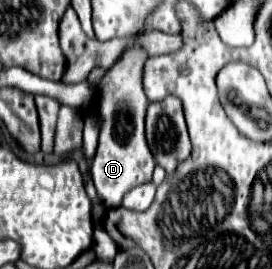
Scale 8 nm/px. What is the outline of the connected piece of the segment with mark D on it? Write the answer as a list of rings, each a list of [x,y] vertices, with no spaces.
[[[135,42],[125,54],[105,72],[99,90],[99,116],[103,118],[99,148],[91,162],[91,174],[97,194],[105,202],[105,208],[119,208],[121,198],[133,188],[151,182],[155,160],[145,142],[145,110],[149,100],[143,92],[143,66],[147,52]]]

